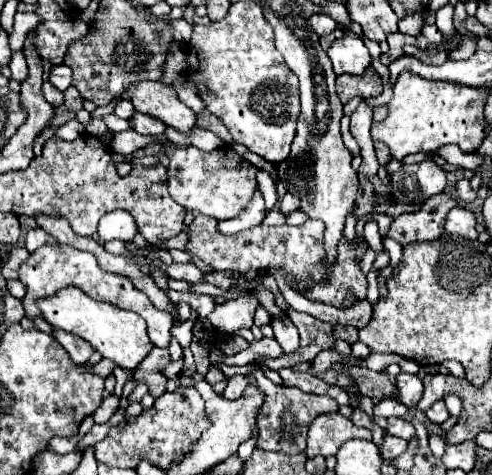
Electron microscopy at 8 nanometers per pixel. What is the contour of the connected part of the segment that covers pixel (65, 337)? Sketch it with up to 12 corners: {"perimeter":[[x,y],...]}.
{"perimeter":[[55,330],[53,336],[75,364],[87,364],[95,352],[89,342]]}

